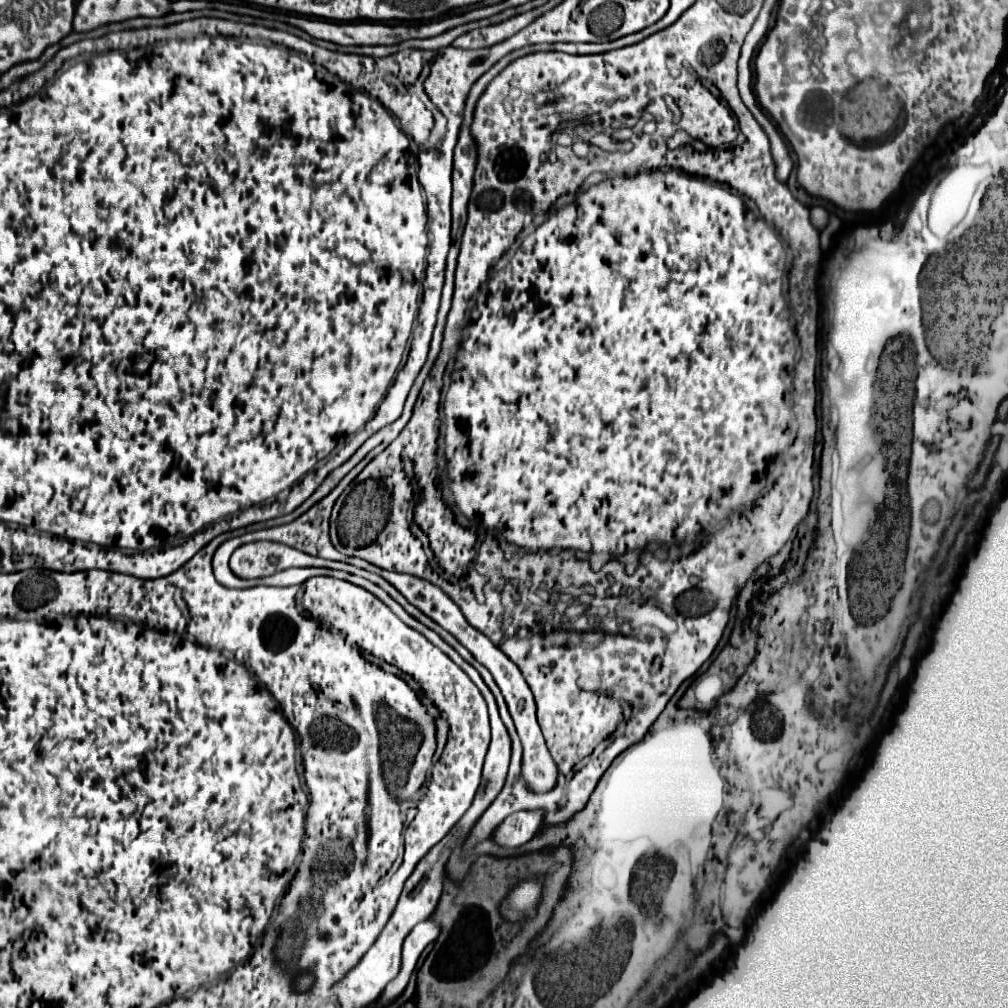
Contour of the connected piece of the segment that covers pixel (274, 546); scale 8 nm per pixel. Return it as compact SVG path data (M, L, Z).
M251 542L251 544L239 546L231 554L229 566L233 574L239 578L263 578L263 576L271 576L279 570L287 570L293 566L329 568L329 560L313 558L305 552L299 552L279 542Z

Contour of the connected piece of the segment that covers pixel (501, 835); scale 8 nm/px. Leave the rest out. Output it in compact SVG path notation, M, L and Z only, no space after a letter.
M513 812L493 832L491 840L501 848L517 848L529 842L541 826L543 812Z

